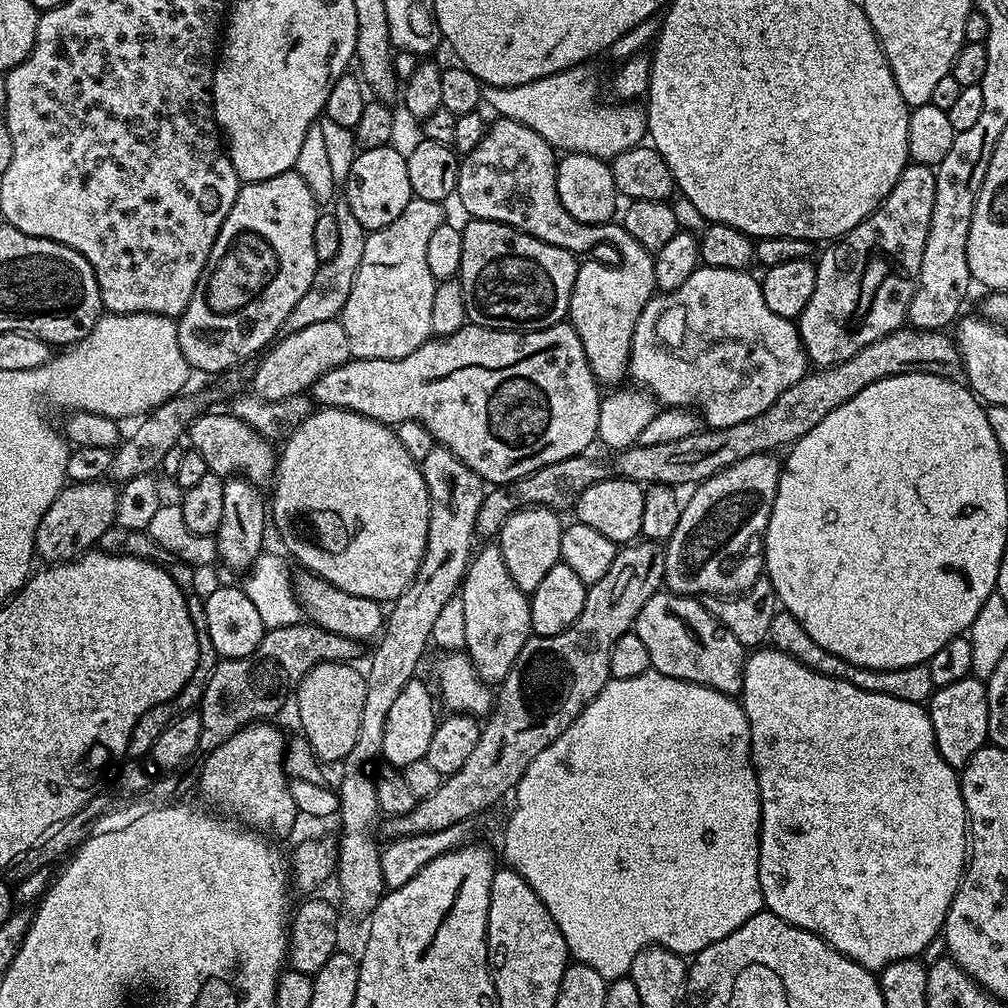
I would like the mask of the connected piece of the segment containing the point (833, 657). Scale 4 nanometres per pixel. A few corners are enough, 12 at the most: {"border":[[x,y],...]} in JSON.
{"border":[[794,614],[770,622],[771,647],[818,674],[874,694],[927,705],[937,689],[927,664],[854,666],[822,650]]}

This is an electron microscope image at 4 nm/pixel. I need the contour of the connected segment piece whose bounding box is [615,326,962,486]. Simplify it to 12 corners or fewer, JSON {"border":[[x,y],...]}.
{"border":[[911,326],[809,371],[738,426],[626,448],[621,477],[695,486],[791,446],[882,378],[955,377],[951,335]]}

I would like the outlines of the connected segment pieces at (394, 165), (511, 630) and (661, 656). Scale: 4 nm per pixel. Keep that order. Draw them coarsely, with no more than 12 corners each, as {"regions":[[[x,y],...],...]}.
{"regions":[[[357,151],[342,196],[368,232],[414,198],[405,153]],[[488,542],[464,575],[466,654],[489,686],[533,635],[529,597]],[[656,592],[652,668],[736,698],[746,650],[694,596]]]}

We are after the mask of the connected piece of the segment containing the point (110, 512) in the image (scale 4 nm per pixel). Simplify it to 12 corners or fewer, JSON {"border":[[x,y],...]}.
{"border":[[112,482],[69,483],[42,514],[35,555],[83,556],[117,523]]}

